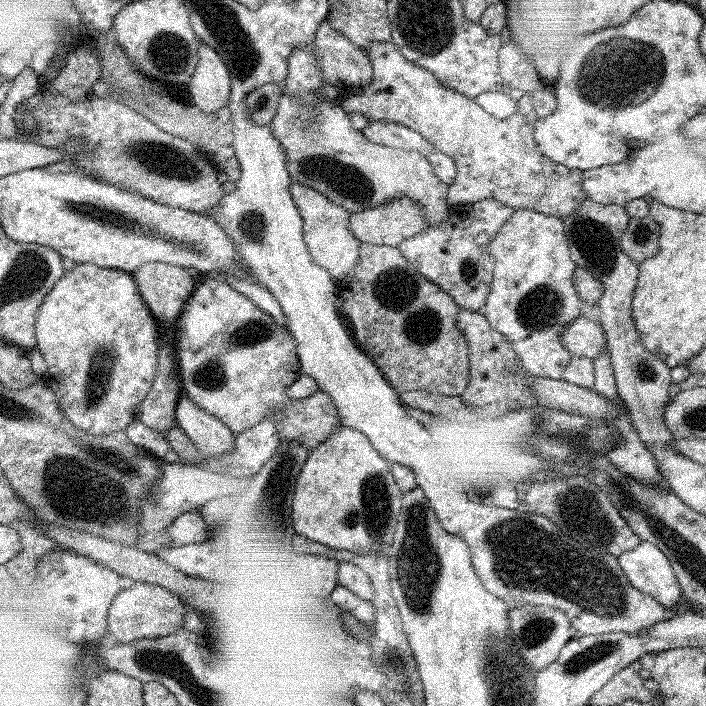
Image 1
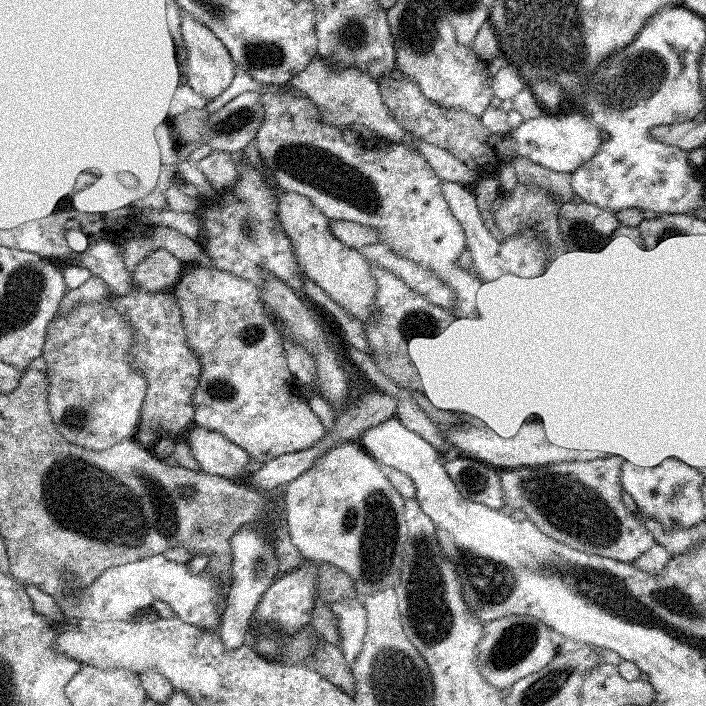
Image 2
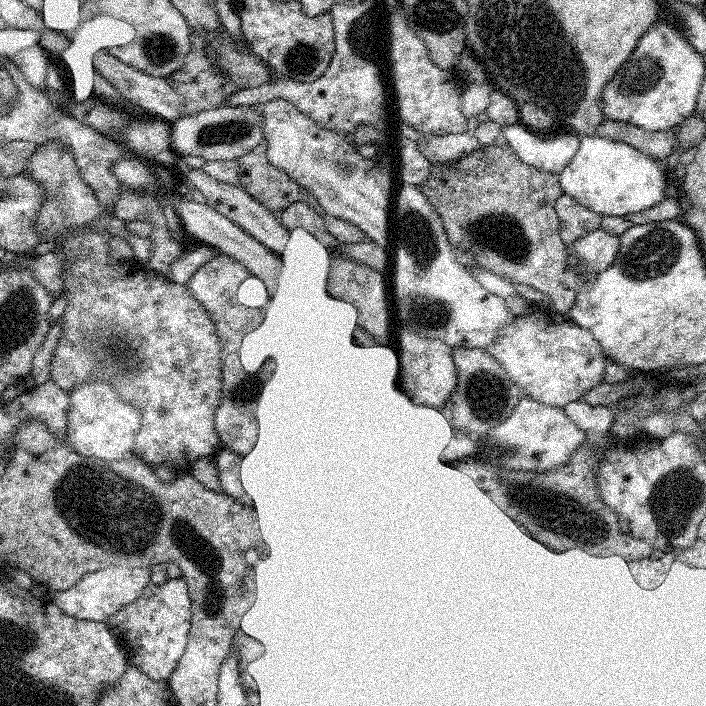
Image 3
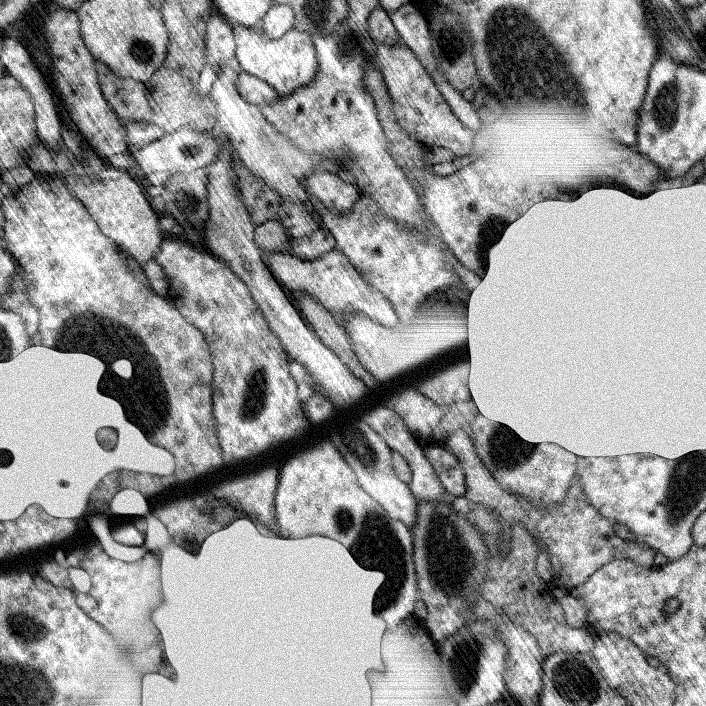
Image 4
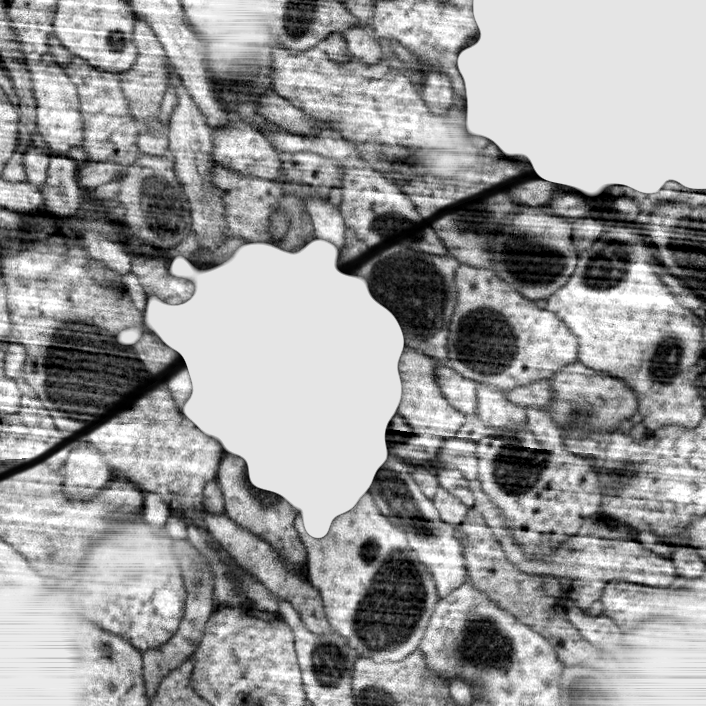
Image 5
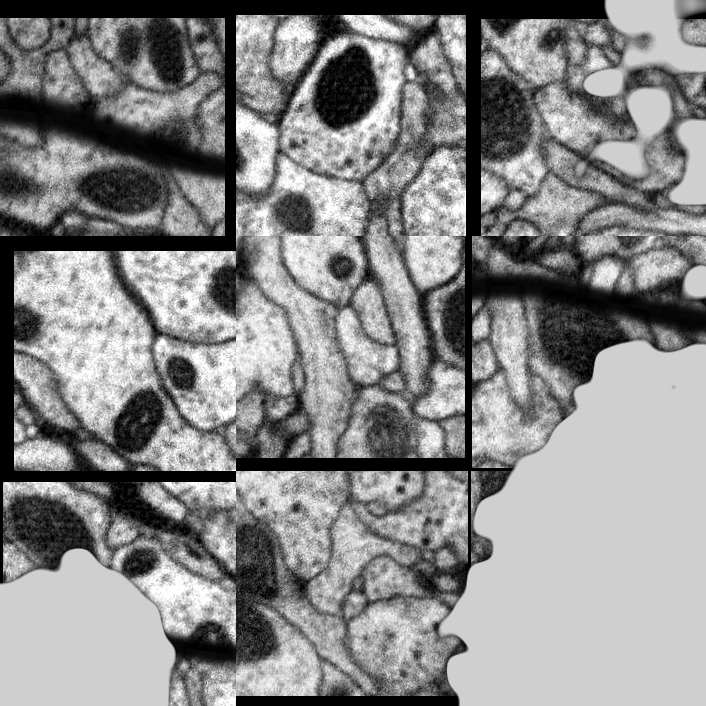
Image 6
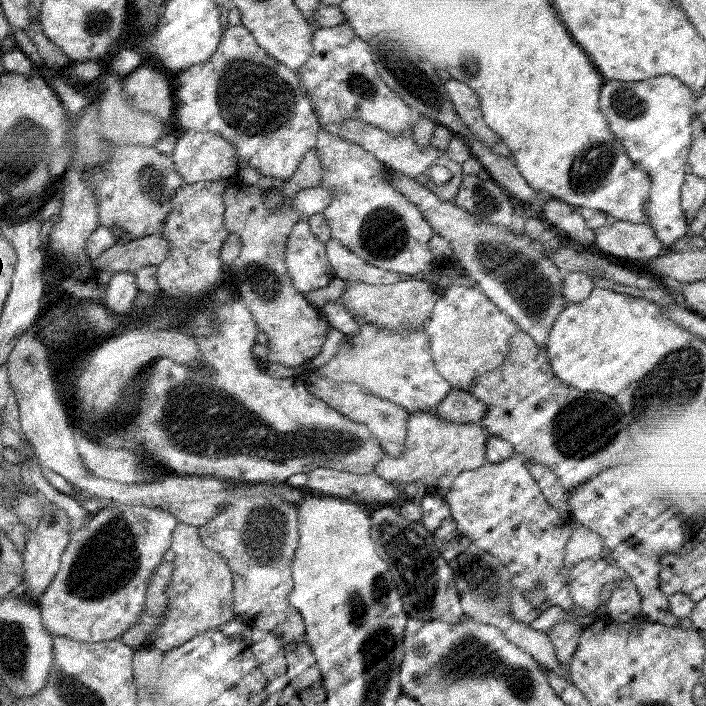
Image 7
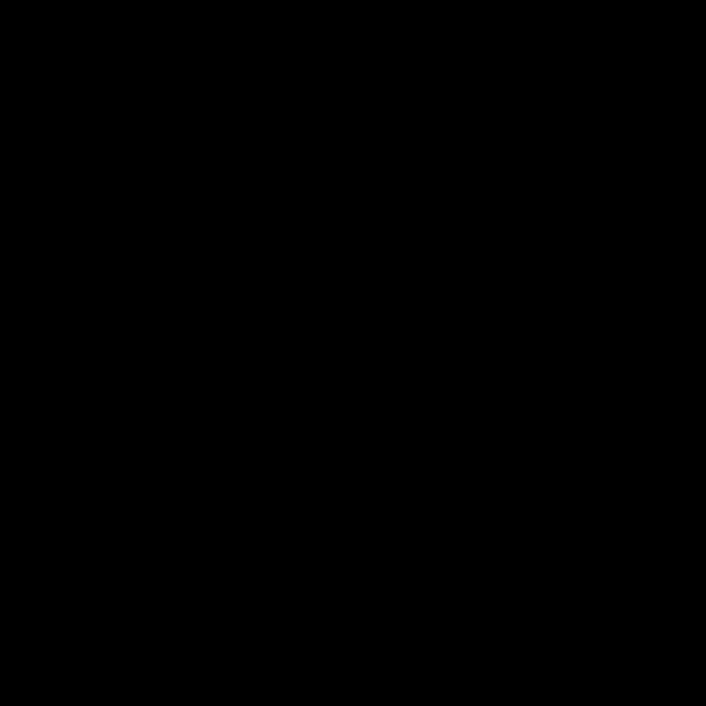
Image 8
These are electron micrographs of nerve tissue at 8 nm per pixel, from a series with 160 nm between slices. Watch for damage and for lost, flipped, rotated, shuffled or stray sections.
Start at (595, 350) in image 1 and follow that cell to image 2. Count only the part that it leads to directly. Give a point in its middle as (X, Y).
(388, 186)

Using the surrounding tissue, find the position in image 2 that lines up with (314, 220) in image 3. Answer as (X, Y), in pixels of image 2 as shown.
(293, 220)

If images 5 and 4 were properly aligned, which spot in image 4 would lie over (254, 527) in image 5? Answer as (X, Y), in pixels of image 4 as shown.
(234, 511)

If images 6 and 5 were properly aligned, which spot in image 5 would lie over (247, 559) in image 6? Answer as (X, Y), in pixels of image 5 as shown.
(493, 580)

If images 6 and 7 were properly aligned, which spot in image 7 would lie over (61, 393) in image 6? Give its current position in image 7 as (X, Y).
(520, 132)

